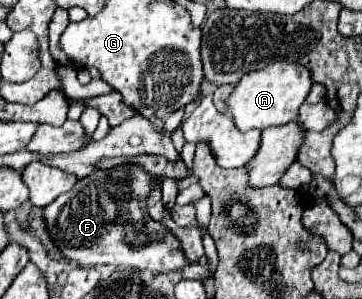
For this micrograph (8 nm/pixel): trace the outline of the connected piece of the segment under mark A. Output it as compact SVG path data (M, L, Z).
M273 62L265 66L263 70L245 74L239 84L235 84L233 92L225 100L231 118L237 126L237 130L247 132L251 128L263 130L269 126L281 126L295 120L295 114L299 112L299 106L305 102L313 82L311 76L307 76L307 70L303 66L295 66L289 62Z

